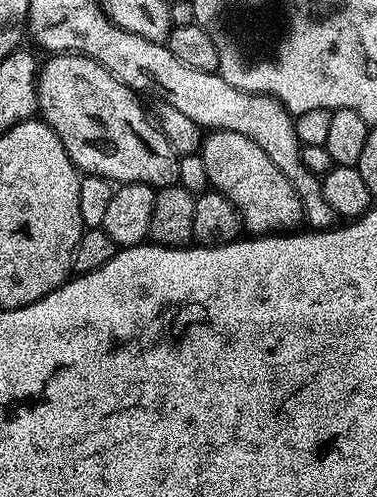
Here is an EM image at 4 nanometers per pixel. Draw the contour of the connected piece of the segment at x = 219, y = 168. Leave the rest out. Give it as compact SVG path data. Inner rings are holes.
M215 129L204 134L199 148L206 179L218 193L231 199L241 212L243 225L250 234L272 235L298 228L305 221L305 208L287 175L267 159L266 153L247 135Z

